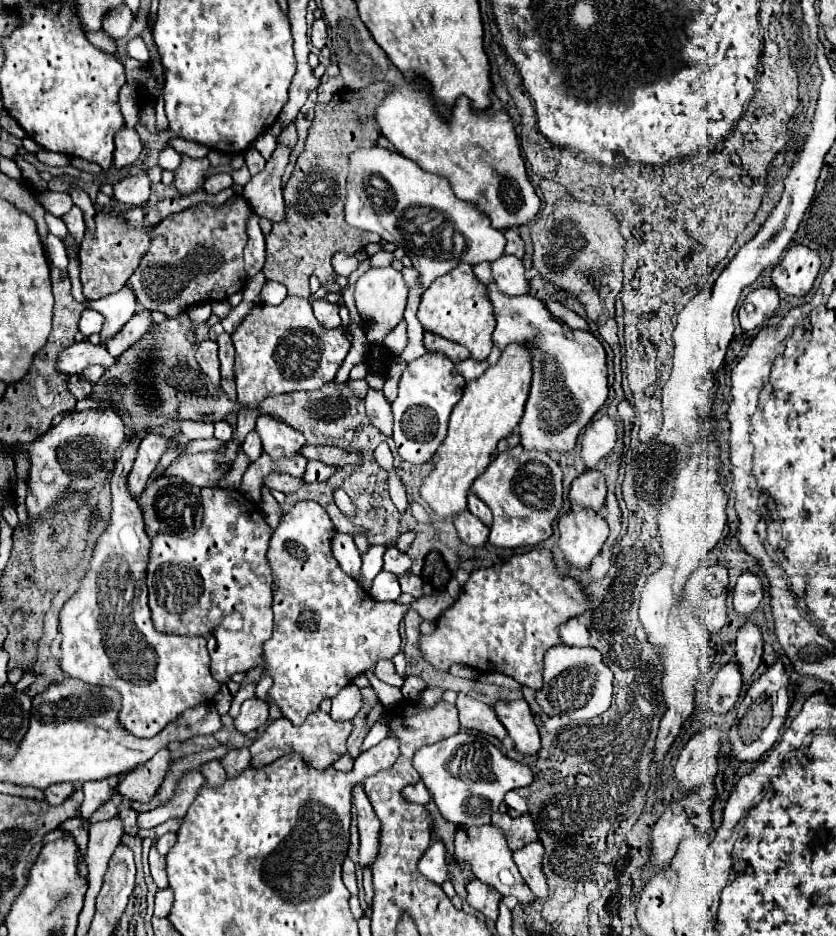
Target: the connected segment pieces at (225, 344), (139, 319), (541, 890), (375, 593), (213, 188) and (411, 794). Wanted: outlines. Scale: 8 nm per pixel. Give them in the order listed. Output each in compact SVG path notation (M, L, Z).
M221 333L217 337L217 345L219 345L219 371L221 377L225 379L233 379L233 359L235 359L235 351L233 351L233 341L229 333Z
M141 309L141 311L137 311L137 313L123 325L123 329L121 329L115 337L111 337L111 339L105 343L105 347L109 349L109 353L111 353L113 357L117 357L117 355L121 355L123 351L127 351L135 341L139 341L139 339L143 337L143 333L145 333L151 325L153 325L151 313L145 311L145 309Z
M541 841L529 843L523 849L519 849L519 851L513 853L515 865L519 867L525 883L531 887L531 891L539 899L547 897L547 879L545 879L543 867L541 867L543 855L545 855L545 849L543 849Z
M381 571L381 573L375 577L369 595L375 597L377 601L397 601L397 597L401 595L397 575L393 575L393 573L389 573L389 571Z
M217 173L217 175L211 175L211 177L207 177L205 179L205 183L203 183L203 187L205 187L205 191L207 193L219 193L219 191L223 191L223 189L227 189L227 187L231 187L233 185L233 181L231 181L231 175L229 173Z
M417 781L417 783L413 783L413 785L403 787L403 789L401 789L401 795L403 795L403 799L405 799L405 801L419 803L419 805L427 805L427 803L431 801L431 795L429 795L427 787L425 787L421 781Z

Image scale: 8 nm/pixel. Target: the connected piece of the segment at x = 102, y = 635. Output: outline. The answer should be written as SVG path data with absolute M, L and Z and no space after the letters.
M129 441L121 455L117 457L117 463L115 463L115 469L113 469L113 477L111 477L111 493L113 493L113 511L111 511L111 523L107 525L105 533L101 535L101 539L97 541L95 545L95 555L93 555L93 561L91 561L91 569L89 573L85 575L79 591L63 605L61 613L59 613L59 633L63 637L61 641L61 651L63 651L63 657L61 657L61 669L63 673L67 673L69 677L73 679L81 679L85 683L93 683L93 685L109 685L113 689L117 689L121 695L123 695L123 709L119 713L119 721L121 725L133 733L135 737L155 737L157 733L163 731L163 727L167 727L173 719L177 719L185 709L189 707L195 707L195 705L209 705L211 699L215 697L215 693L219 691L221 683L217 683L213 677L211 677L211 671L209 671L209 665L211 665L211 659L209 659L209 653L207 653L207 647L205 647L205 641L203 637L175 637L175 635L165 635L165 633L159 633L155 631L153 623L151 623L151 615L149 615L149 607L147 607L147 585L145 585L145 575L147 575L147 561L149 561L149 537L145 533L145 525L143 525L143 515L141 515L141 509L139 509L139 503L137 499L131 499L129 493L127 493L127 473L131 471L133 467L133 461L135 461L135 455L137 455L137 445L133 441Z

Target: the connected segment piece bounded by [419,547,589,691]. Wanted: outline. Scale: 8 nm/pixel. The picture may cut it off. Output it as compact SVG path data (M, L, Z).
M535 547L527 553L511 555L507 561L499 565L475 569L469 575L469 581L461 587L457 601L437 617L435 631L419 637L419 653L427 663L431 663L439 671L449 671L449 667L457 663L473 667L481 673L497 671L509 675L521 685L539 691L543 675L543 655L549 647L561 643L559 625L585 613L587 609L589 597L585 585L569 575L561 575L555 567L549 549Z

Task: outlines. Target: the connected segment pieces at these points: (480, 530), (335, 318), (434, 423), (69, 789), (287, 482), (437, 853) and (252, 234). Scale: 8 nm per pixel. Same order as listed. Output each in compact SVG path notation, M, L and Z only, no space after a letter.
M463 511L461 517L453 517L453 523L455 523L455 529L457 529L463 543L467 543L471 547L485 545L489 529L475 515L471 515L469 511Z
M319 299L313 303L313 313L315 313L317 321L327 329L335 329L341 325L339 305L335 305L335 303L327 303L325 299Z
M425 353L423 357L407 363L401 381L399 381L399 395L391 403L391 411L395 417L395 431L393 441L397 453L415 465L423 465L431 461L437 453L439 445L447 437L447 421L453 405L463 395L465 379L455 371L455 365L435 353Z
M55 783L55 785L49 785L45 789L45 801L49 805L59 805L63 803L71 793L75 791L75 785L73 783Z
M273 471L273 473L269 473L269 475L265 477L263 485L269 487L269 489L283 491L283 493L293 493L293 491L297 491L297 489L303 485L303 479L295 479L295 477L291 477L291 475L287 475L287 473Z
M435 841L435 843L427 849L427 853L421 857L421 861L419 861L419 871L421 871L427 879L435 881L437 885L441 885L443 881L449 879L449 877L447 877L447 861L445 861L445 845L443 845L441 841Z
M251 213L247 219L247 235L249 235L249 241L245 247L245 273L247 273L247 279L251 279L261 271L265 263L265 235L259 227L257 213Z

